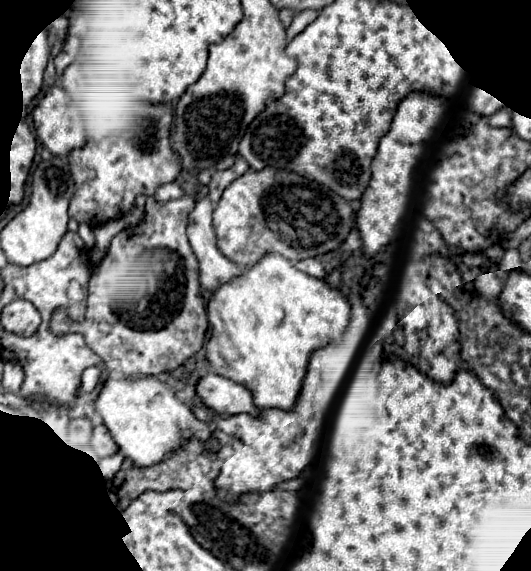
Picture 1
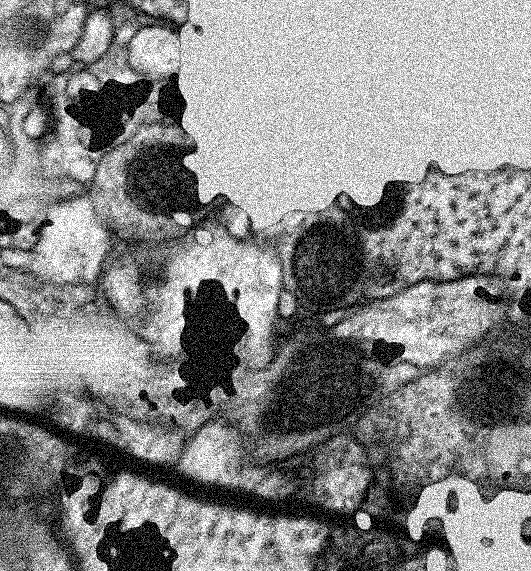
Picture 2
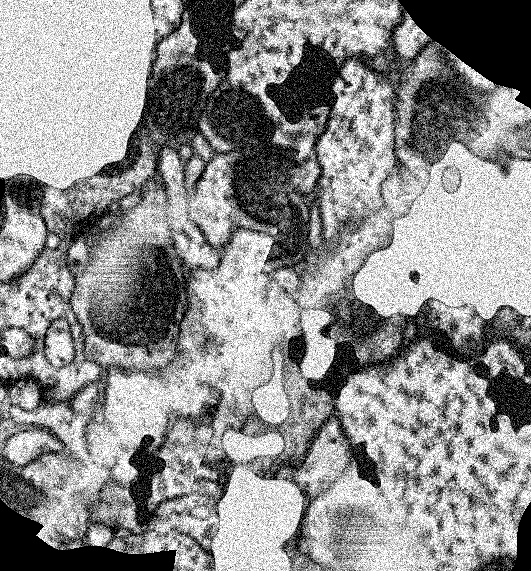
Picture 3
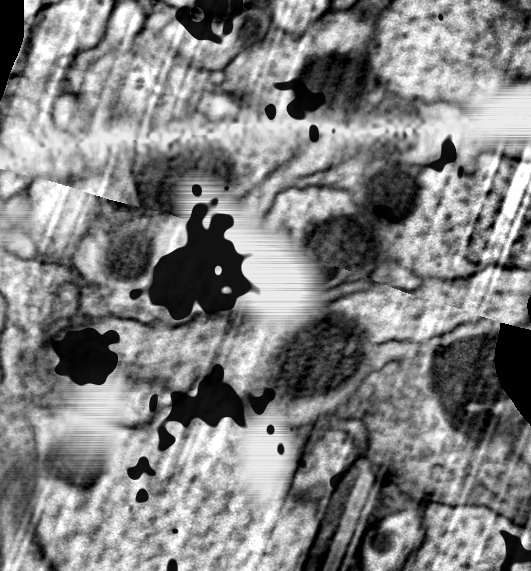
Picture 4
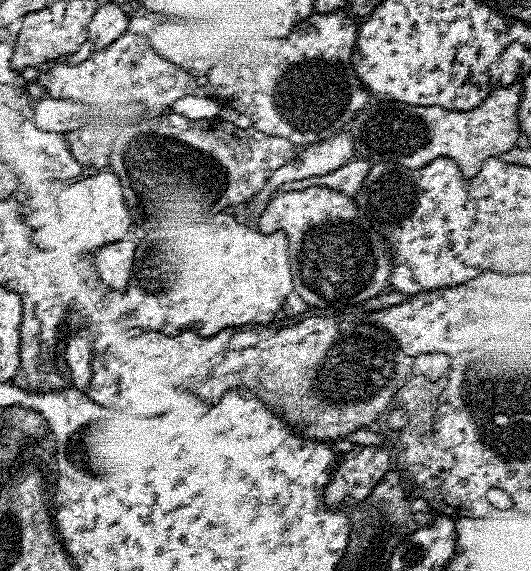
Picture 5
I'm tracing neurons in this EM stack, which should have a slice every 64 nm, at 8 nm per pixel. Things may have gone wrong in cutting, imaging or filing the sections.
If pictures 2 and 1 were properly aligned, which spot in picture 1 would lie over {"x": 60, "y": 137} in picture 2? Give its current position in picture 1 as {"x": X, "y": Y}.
{"x": 38, "y": 359}

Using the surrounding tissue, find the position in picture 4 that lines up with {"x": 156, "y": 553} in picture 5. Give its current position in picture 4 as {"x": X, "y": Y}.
{"x": 137, "y": 559}

